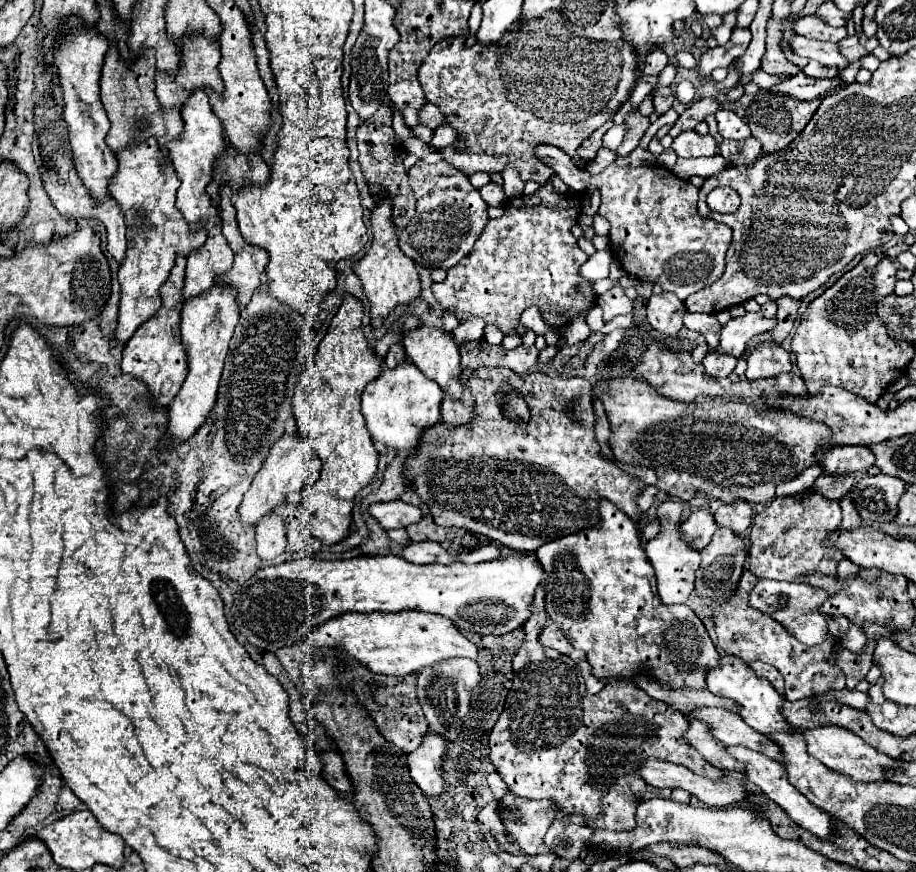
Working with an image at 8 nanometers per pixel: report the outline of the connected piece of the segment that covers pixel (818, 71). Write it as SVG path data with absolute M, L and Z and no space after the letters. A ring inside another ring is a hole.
M810 60L806 66L804 66L804 70L802 70L806 76L810 76L810 78L836 78L838 76L838 70L836 68L828 68L828 66L822 66L822 64L818 64L818 62L814 62L814 60Z

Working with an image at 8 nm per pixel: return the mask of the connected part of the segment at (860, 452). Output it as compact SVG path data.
M832 446L822 460L822 474L856 474L866 472L874 464L868 446Z

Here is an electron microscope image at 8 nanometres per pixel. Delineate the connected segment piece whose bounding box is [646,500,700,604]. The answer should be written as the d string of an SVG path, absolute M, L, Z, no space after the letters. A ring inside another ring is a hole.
M668 500L668 502L660 504L658 518L662 522L662 534L658 534L658 538L652 538L646 544L646 556L648 556L650 564L654 566L656 578L658 578L658 596L664 604L684 604L694 590L694 572L700 566L700 554L696 550L690 550L678 534L680 518L682 518L680 502Z

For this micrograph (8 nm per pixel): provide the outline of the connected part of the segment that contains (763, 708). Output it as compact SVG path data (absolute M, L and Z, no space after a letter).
M724 656L724 658L720 658L720 666L708 670L706 682L708 682L708 690L710 692L738 702L742 706L740 716L744 718L744 722L748 722L760 734L772 736L772 734L778 734L778 732L790 732L790 734L804 736L802 728L794 728L794 726L790 726L786 722L786 718L782 714L784 696L766 678L760 678L754 672L750 672L750 668L742 660L736 660L736 656Z

